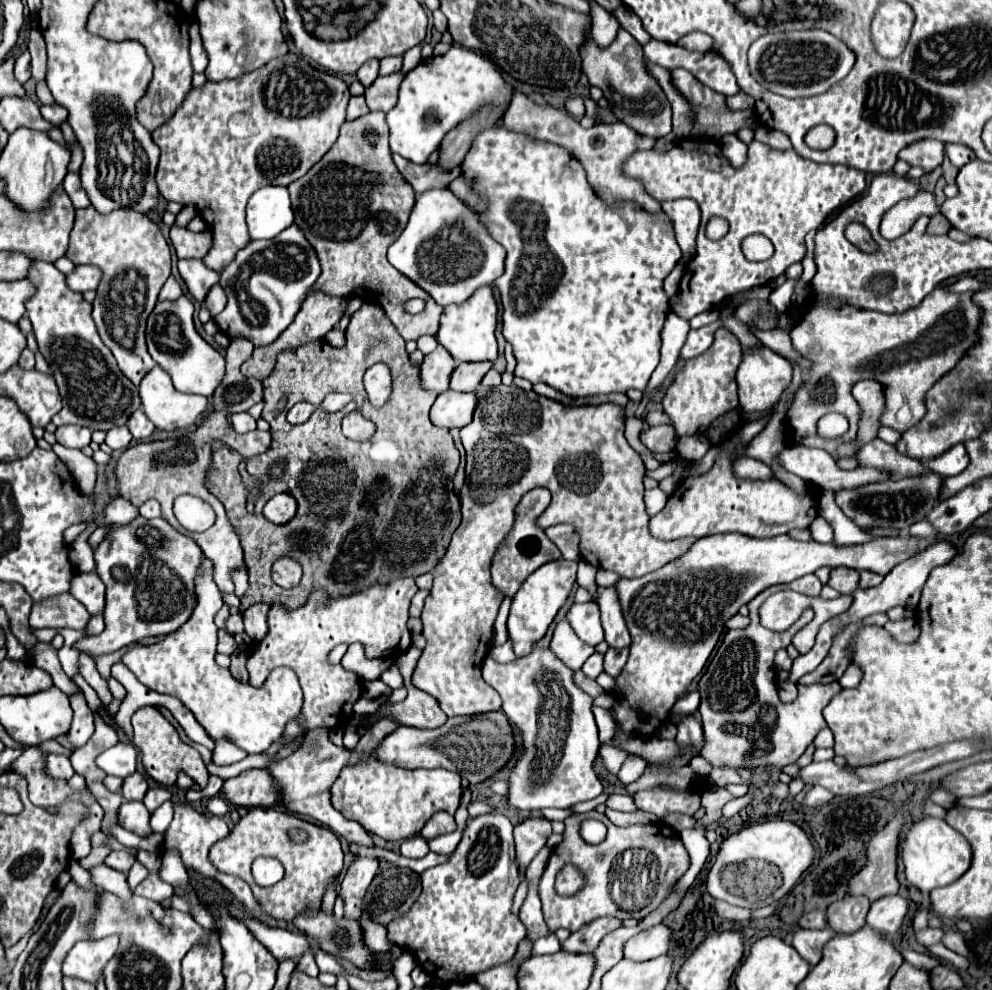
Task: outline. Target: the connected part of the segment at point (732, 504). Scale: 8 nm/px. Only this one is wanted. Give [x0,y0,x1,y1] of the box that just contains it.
[650,434,818,540]

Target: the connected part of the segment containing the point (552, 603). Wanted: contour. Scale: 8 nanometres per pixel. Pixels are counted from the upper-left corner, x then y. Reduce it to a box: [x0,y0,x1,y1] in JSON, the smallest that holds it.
[508,558,578,658]

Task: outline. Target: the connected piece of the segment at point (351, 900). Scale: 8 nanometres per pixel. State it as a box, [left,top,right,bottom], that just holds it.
[340,858,378,920]

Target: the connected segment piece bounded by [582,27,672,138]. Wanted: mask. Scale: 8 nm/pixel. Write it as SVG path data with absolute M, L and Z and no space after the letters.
M620 27L617 37L608 48L598 48L588 36L582 46L582 70L588 76L592 86L598 86L608 100L612 114L628 124L636 134L648 138L660 138L672 132L672 110L666 100L666 94L658 86L658 82L646 72L642 46Z

